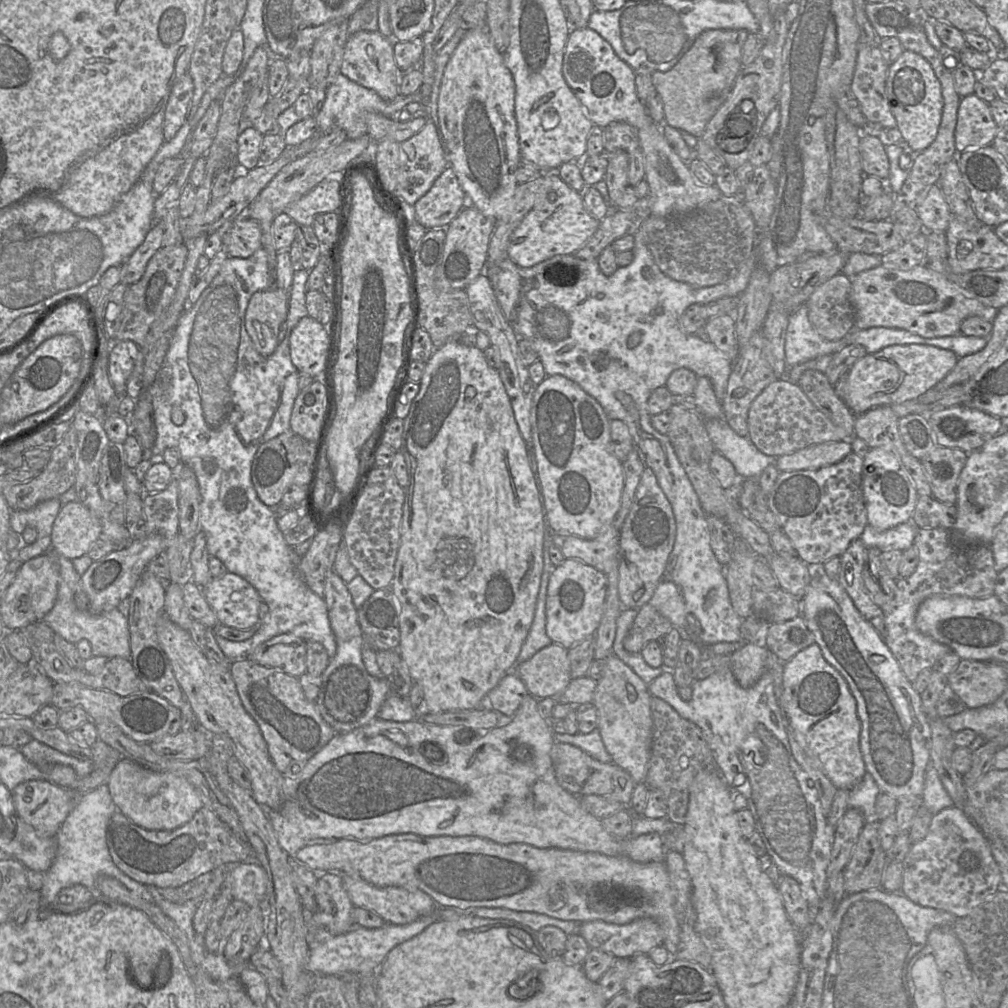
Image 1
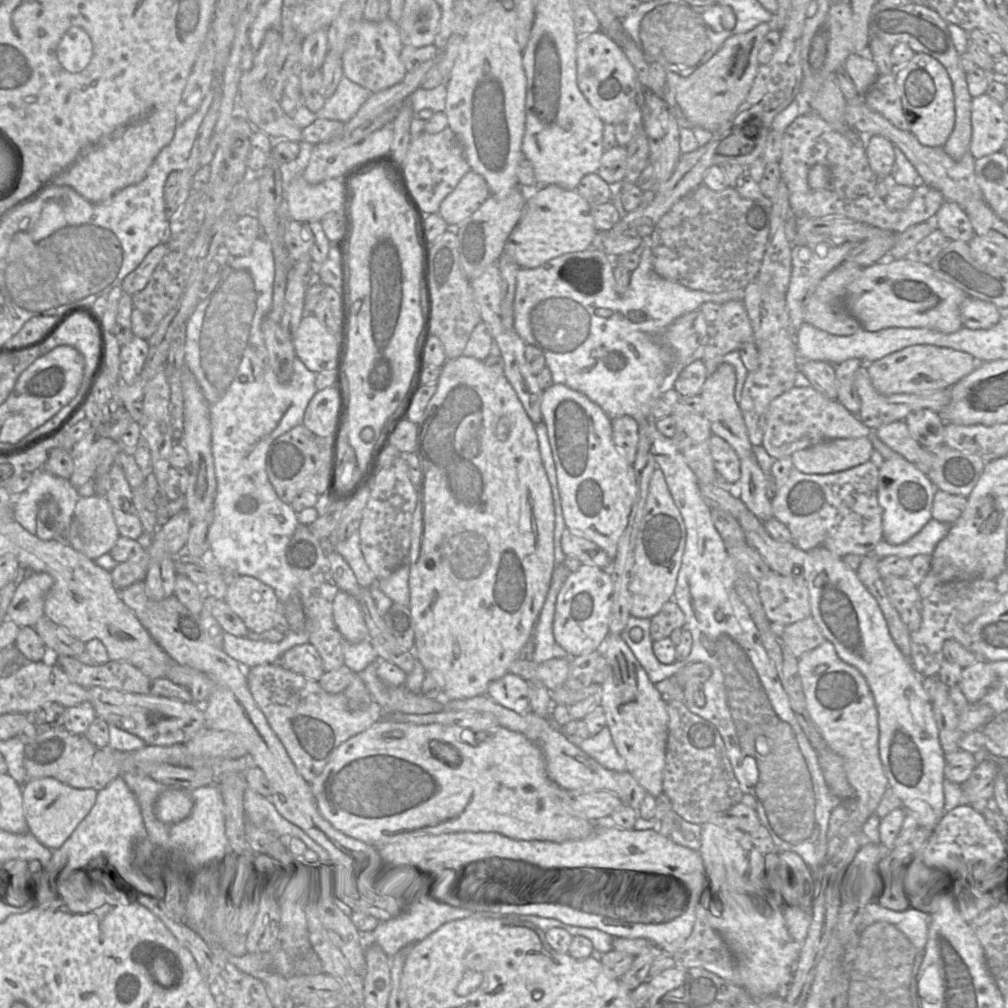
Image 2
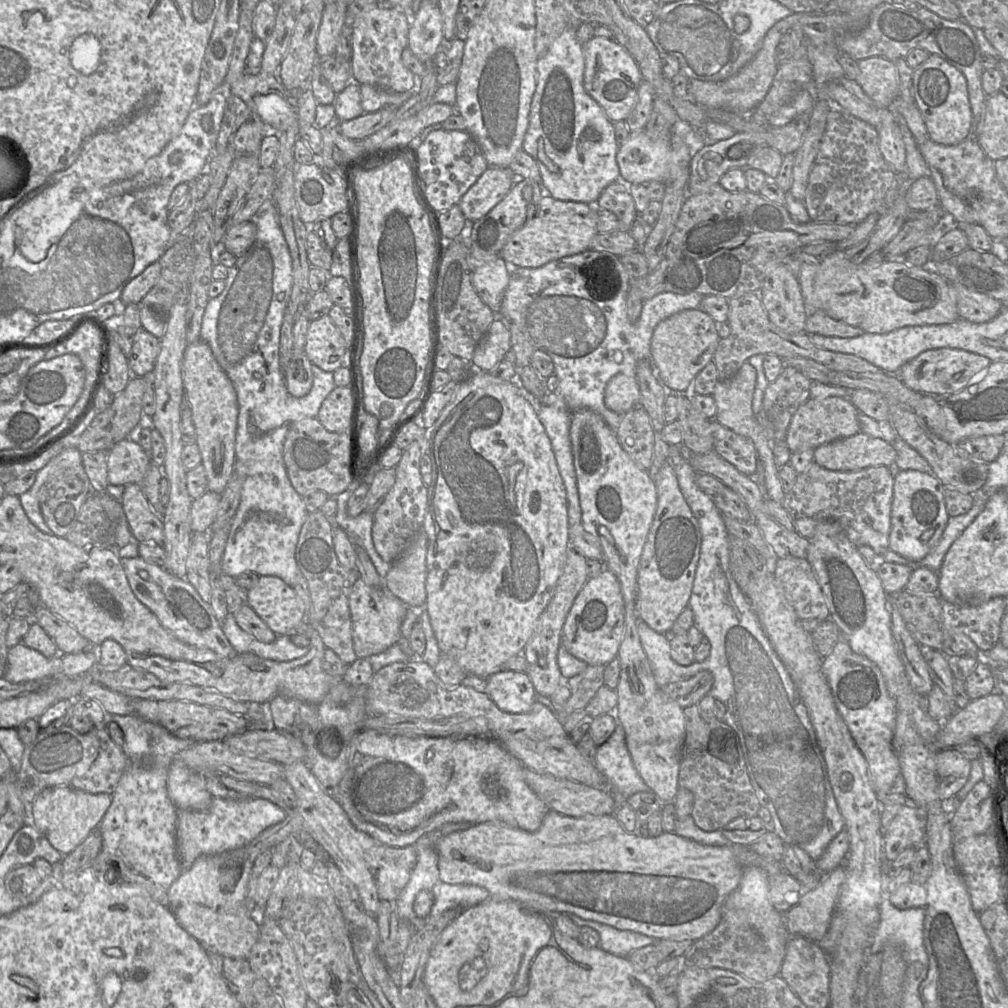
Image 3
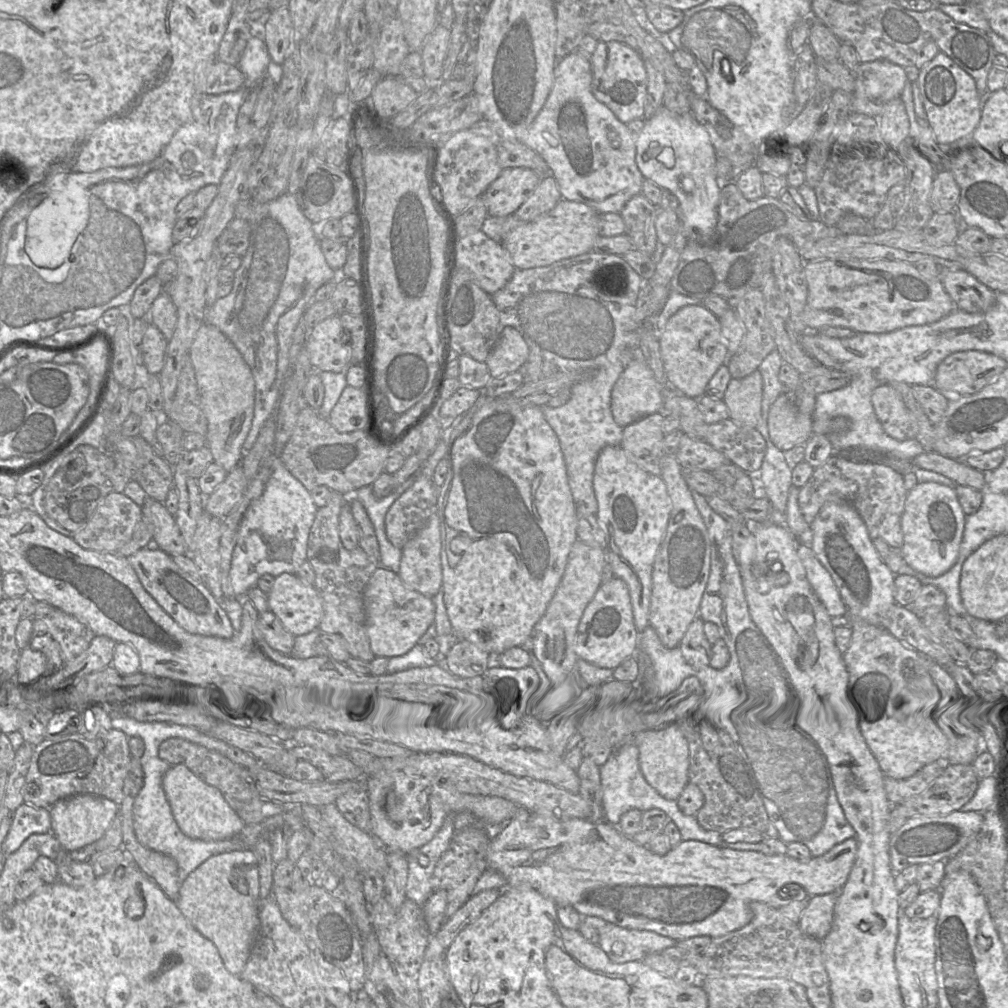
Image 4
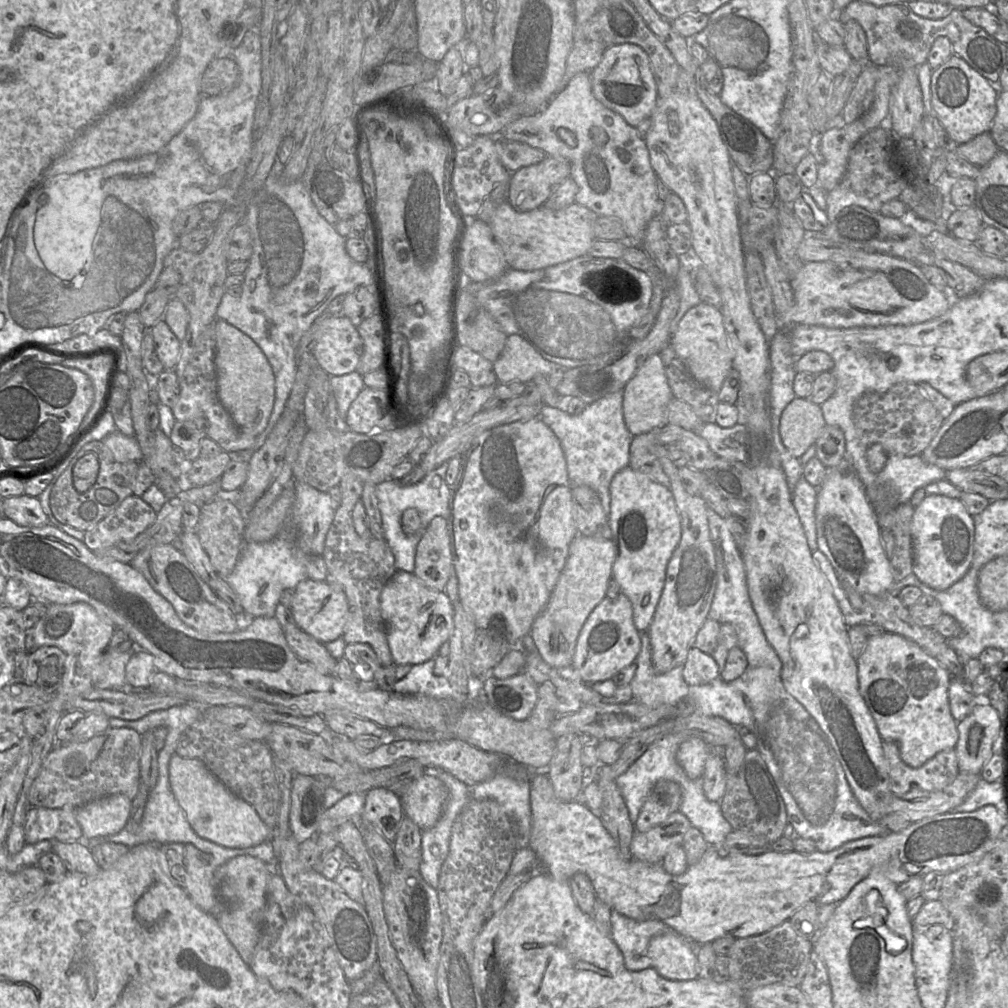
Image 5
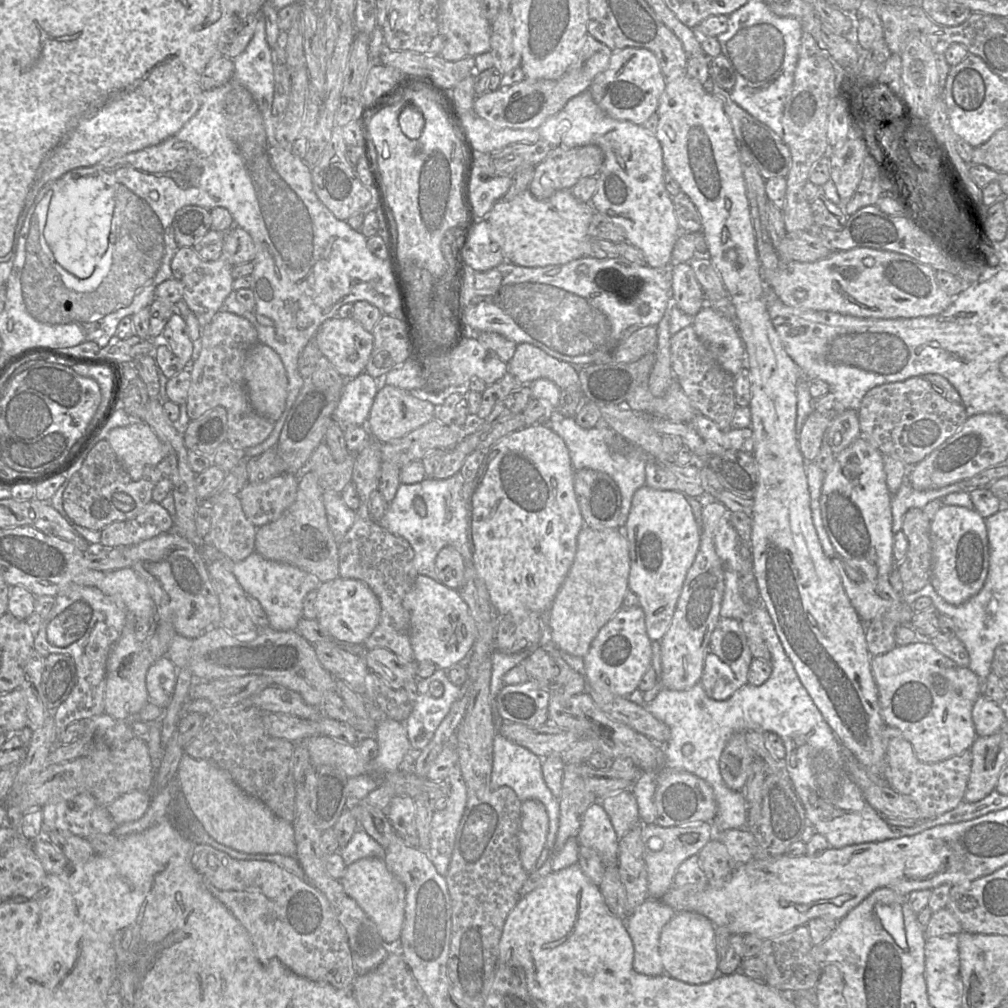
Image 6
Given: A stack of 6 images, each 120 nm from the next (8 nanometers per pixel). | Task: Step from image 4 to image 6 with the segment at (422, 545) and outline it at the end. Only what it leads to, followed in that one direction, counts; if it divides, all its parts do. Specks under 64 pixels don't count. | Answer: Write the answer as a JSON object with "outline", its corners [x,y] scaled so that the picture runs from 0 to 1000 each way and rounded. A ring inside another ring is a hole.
{"outline":[[[441,542],[433,551],[432,567],[434,576],[440,581],[453,584],[460,573],[461,560],[451,543]]]}

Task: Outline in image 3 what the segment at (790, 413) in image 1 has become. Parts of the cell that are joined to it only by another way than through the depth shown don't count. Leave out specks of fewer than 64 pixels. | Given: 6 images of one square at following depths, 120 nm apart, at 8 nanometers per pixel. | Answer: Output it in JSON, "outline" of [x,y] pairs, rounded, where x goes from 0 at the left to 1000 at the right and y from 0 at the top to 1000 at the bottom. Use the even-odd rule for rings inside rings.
{"outline":[[[820,394],[803,395],[788,410],[778,435],[786,449],[809,445],[819,439],[841,435],[853,429],[852,409],[841,395]]]}

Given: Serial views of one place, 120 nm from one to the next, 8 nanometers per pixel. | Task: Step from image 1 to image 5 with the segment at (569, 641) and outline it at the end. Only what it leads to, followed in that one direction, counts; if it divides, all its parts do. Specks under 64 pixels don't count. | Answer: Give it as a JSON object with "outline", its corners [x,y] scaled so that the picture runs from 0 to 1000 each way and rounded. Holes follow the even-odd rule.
{"outline":[[[616,587],[610,594],[601,592],[586,607],[574,629],[567,659],[581,678],[608,675],[616,665],[630,658],[635,644],[636,633],[628,616],[628,601]]]}

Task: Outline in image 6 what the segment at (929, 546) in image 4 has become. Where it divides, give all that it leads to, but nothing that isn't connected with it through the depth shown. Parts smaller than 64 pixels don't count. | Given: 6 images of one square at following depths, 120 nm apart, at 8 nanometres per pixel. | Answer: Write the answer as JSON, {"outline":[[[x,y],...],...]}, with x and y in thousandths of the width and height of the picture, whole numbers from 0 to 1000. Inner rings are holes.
{"outline":[[[937,501],[924,515],[925,565],[923,579],[938,597],[952,600],[975,582],[981,563],[981,539],[977,514],[967,505]]]}

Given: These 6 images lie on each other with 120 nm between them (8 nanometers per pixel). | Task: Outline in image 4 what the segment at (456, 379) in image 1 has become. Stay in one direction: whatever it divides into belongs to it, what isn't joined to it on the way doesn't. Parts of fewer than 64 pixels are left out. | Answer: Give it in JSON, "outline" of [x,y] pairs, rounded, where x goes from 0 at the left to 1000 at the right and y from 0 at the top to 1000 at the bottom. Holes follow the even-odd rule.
{"outline":[[[481,390],[476,393],[476,395],[473,397],[473,399],[470,401],[470,403],[463,408],[463,415],[466,415],[466,420],[464,421],[463,425],[455,431],[451,437],[448,438],[445,443],[444,452],[447,457],[447,464],[446,467],[438,480],[438,482],[436,484],[435,489],[435,506],[434,510],[437,515],[438,519],[438,538],[438,538],[438,544],[438,544],[438,561],[438,561],[438,580],[438,584],[439,586],[439,596],[441,599],[442,607],[445,613],[445,616],[447,618],[448,626],[450,630],[455,635],[462,635],[469,639],[471,639],[475,644],[478,646],[481,646],[485,649],[498,649],[501,646],[509,643],[509,642],[516,642],[521,639],[523,639],[526,636],[526,632],[528,629],[528,626],[530,624],[530,621],[533,619],[533,617],[537,614],[537,612],[540,610],[546,596],[548,595],[549,591],[551,590],[551,587],[558,575],[558,572],[560,570],[560,567],[562,565],[562,562],[563,559],[564,551],[567,546],[568,541],[573,536],[572,534],[572,509],[571,509],[571,502],[570,498],[568,496],[566,486],[564,484],[564,479],[563,475],[563,468],[562,468],[562,461],[559,453],[559,449],[556,443],[556,439],[554,437],[554,434],[550,427],[547,425],[545,420],[542,418],[541,414],[539,413],[539,410],[537,409],[537,404],[519,404],[515,406],[508,406],[505,402],[503,402],[502,396],[494,396],[489,395]]]}

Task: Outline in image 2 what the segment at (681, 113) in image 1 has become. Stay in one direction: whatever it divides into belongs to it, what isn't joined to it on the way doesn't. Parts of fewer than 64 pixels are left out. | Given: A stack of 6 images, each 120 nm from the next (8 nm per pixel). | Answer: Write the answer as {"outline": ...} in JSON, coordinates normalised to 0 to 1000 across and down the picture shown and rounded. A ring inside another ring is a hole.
{"outline":[[[767,19],[748,29],[723,37],[707,57],[683,74],[663,70],[661,82],[680,116],[689,125],[711,131],[724,120],[741,97],[754,62],[752,54],[759,36],[766,31]]]}

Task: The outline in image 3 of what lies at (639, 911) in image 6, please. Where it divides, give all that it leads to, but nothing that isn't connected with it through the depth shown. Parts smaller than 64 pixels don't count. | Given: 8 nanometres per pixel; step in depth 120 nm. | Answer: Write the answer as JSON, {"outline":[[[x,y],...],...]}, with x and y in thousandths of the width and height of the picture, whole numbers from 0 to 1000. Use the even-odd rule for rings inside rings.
{"outline":[[[562,907],[574,920],[585,920],[593,925],[594,940],[613,949],[622,949],[627,943],[649,938],[651,932],[625,923],[616,923],[602,917],[580,913],[568,907]]]}

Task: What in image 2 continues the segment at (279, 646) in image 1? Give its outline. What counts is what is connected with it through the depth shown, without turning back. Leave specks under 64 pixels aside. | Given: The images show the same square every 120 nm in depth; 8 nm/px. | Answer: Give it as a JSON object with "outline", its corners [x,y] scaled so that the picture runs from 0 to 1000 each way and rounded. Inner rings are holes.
{"outline":[[[308,638],[288,643],[279,651],[275,659],[312,676],[315,676],[322,668],[319,654]]]}

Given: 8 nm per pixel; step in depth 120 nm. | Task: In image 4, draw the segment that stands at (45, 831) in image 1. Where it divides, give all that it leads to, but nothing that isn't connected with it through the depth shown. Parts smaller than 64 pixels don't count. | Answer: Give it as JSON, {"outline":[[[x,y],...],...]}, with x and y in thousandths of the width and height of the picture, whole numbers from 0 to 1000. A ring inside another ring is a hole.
{"outline":[[[79,788],[58,795],[49,802],[51,826],[66,845],[84,840],[98,833],[109,820],[118,805],[113,795],[95,789]]]}

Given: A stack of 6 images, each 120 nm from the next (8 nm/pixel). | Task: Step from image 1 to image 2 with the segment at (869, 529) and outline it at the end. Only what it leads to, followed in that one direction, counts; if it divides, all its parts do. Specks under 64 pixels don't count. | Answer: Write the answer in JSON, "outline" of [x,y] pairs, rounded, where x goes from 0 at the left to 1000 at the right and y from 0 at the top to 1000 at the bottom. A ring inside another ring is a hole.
{"outline":[[[924,515],[908,532],[897,540],[885,541],[874,536],[865,547],[870,555],[890,552],[904,555],[908,551],[925,552],[931,539],[938,532],[943,521]]]}

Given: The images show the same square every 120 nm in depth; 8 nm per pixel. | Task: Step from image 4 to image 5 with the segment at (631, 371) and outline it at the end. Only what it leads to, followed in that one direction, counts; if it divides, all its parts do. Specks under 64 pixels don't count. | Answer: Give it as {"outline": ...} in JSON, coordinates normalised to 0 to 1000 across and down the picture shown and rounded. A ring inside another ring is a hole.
{"outline":[[[654,350],[644,353],[639,358],[617,389],[619,418],[627,433],[654,427],[662,420],[661,407],[668,392]]]}

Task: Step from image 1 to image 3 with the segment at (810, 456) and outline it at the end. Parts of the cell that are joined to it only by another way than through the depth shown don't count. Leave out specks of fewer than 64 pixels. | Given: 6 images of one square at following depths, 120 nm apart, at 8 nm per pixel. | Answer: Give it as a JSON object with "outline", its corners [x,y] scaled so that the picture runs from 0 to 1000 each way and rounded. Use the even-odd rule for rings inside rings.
{"outline":[[[852,429],[809,444],[807,457],[826,467],[849,467],[873,461],[886,463],[889,451],[882,438]]]}

